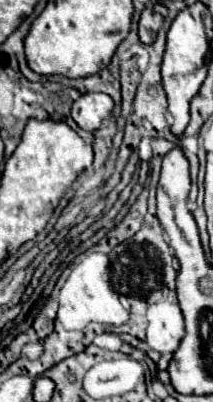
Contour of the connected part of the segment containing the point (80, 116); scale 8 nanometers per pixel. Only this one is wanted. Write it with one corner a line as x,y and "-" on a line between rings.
84,93
72,105
72,119
84,131
94,131
100,127
100,121
110,115
114,103
106,93

